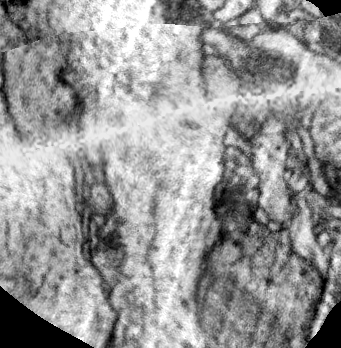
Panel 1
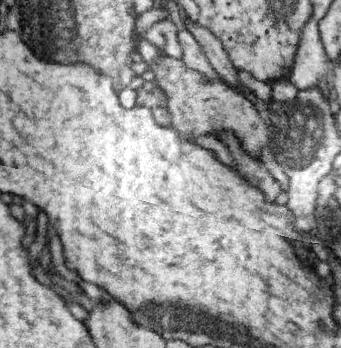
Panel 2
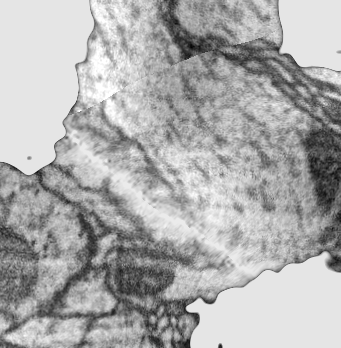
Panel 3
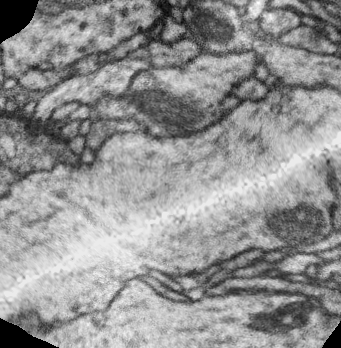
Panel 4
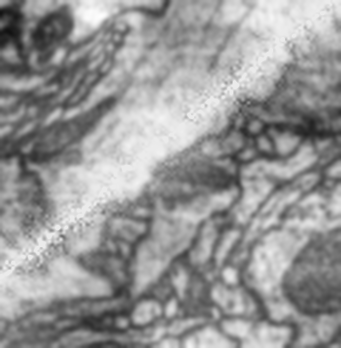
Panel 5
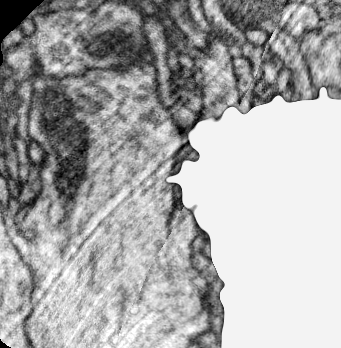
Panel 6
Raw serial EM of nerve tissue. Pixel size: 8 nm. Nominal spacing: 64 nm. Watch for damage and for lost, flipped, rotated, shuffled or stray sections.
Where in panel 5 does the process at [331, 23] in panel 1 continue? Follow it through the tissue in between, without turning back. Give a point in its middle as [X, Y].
[197, 347]

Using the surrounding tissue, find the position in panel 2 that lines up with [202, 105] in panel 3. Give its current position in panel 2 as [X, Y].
[91, 207]

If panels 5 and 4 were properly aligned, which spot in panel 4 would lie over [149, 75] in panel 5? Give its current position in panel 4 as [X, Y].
[168, 243]

